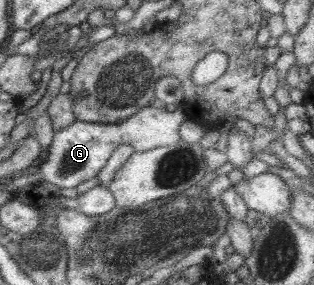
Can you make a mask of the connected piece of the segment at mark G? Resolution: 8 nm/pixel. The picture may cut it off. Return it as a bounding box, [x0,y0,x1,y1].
[39,108,186,189]

